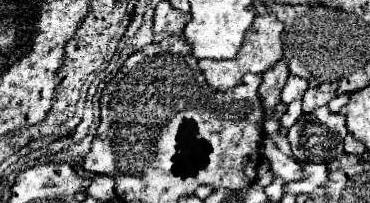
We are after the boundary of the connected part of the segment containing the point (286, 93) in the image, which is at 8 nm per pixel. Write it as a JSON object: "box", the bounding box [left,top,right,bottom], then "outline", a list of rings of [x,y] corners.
{"box":[281,77,307,105],"outline":[[[289,77],[281,91],[281,101],[289,105],[293,99],[301,99],[305,89],[307,89],[307,81],[303,81],[301,77]]]}

